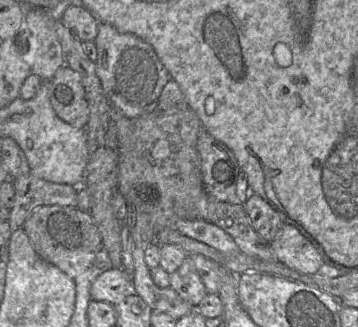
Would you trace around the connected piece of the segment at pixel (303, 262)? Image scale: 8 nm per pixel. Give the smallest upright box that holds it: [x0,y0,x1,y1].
[270,223,324,275]

